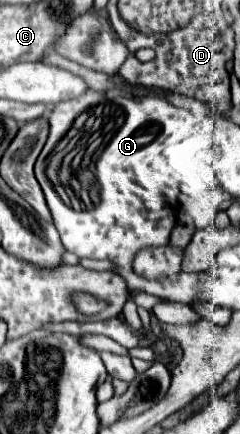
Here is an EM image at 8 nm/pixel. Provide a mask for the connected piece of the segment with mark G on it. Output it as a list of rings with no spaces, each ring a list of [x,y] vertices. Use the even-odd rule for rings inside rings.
[[[89,89],[85,95],[81,95],[81,99],[69,99],[65,103],[57,103],[55,109],[49,115],[49,137],[47,143],[35,163],[35,177],[45,193],[47,205],[51,209],[55,227],[61,235],[61,243],[67,251],[75,253],[77,257],[89,257],[89,259],[107,259],[111,263],[115,263],[115,271],[125,279],[129,289],[137,289],[137,291],[145,291],[157,297],[167,297],[173,301],[183,301],[183,303],[191,303],[193,295],[197,295],[197,279],[201,279],[201,275],[205,273],[181,273],[181,283],[173,283],[173,287],[159,287],[159,283],[149,283],[147,279],[141,279],[139,275],[133,273],[131,263],[135,253],[141,247],[147,245],[165,245],[169,241],[171,229],[177,223],[177,215],[179,215],[179,185],[175,183],[175,179],[169,175],[169,165],[167,159],[163,155],[163,149],[171,143],[177,143],[181,139],[185,139],[185,133],[189,129],[187,125],[189,121],[189,113],[183,109],[173,107],[167,99],[159,99],[159,97],[133,97],[133,95],[125,95],[125,93],[97,93],[93,89]],[[89,111],[91,115],[99,115],[97,111],[101,111],[101,121],[99,117],[95,117],[95,133],[91,137],[97,139],[99,143],[99,151],[97,157],[91,157],[89,165],[95,165],[95,181],[97,181],[97,195],[99,195],[99,203],[95,203],[93,207],[85,209],[85,211],[77,211],[75,207],[69,207],[69,203],[65,203],[65,199],[61,199],[61,195],[57,195],[57,191],[53,191],[53,177],[49,177],[47,167],[49,161],[45,161],[47,157],[51,157],[55,145],[67,135],[67,131],[73,127],[75,119]]]

